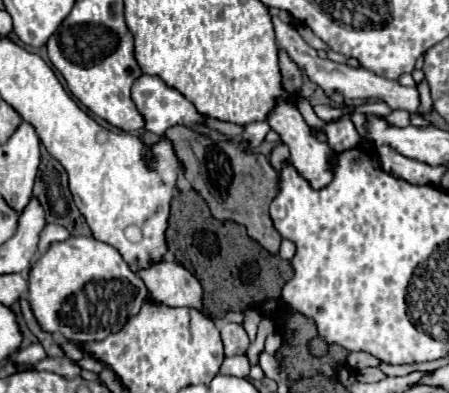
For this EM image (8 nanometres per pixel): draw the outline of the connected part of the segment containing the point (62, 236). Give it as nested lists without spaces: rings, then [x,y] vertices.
[[[46,225],[42,235],[40,235],[40,243],[38,243],[38,253],[42,255],[42,251],[46,251],[46,247],[50,247],[50,243],[58,243],[58,241],[66,241],[70,237],[70,233],[62,227],[62,225]]]

